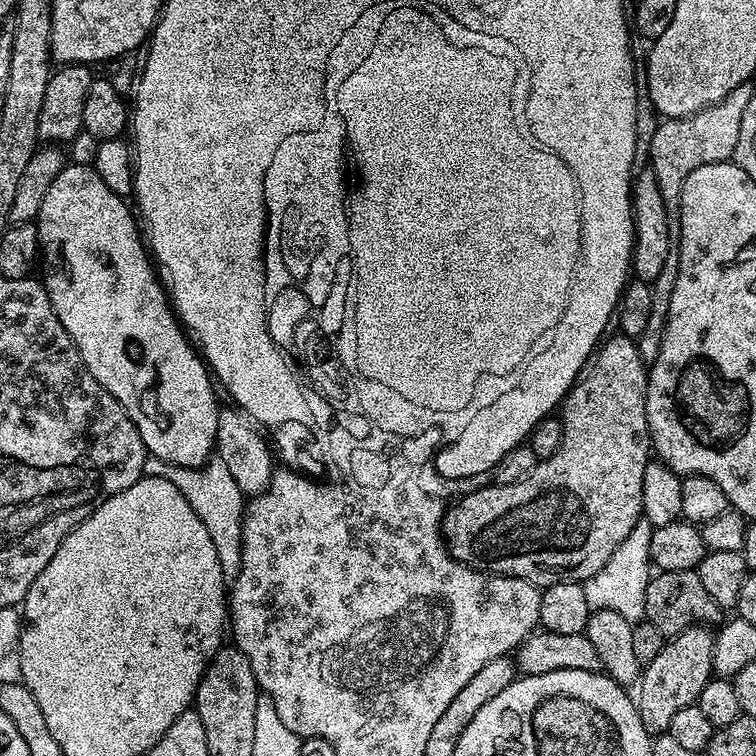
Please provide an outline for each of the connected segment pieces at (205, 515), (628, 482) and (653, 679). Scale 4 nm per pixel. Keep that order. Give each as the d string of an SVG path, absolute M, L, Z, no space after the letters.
M148 454L144 458L144 475L166 478L166 482L174 482L174 486L182 490L182 498L186 498L194 514L202 518L202 526L206 526L214 542L214 551L218 554L225 577L236 577L242 562L242 522L246 497L242 490L238 490L238 482L234 482L230 470L226 470L226 462L212 458L203 468L183 468Z
M623 334L615 335L609 335L592 353L591 358L582 366L575 384L564 397L562 407L558 412L558 419L562 424L562 442L555 454L548 460L540 460L535 470L526 474L518 482L513 484L489 483L489 488L480 488L477 492L462 497L453 508L451 505L450 510L445 511L442 535L449 556L453 556L454 559L462 562L468 568L475 568L478 572L486 572L494 576L513 576L537 586L547 586L557 584L560 580L583 582L590 579L594 574L598 574L598 570L602 570L602 566L606 566L610 554L614 554L614 550L618 550L618 546L622 546L626 534L630 534L632 527L642 518L644 510L642 506L642 474L646 474L646 466L650 463L652 435L648 432L648 415L646 414L648 368L640 356L637 341L633 337Z
M697 626L682 630L676 636L671 637L664 643L662 650L658 650L658 658L654 658L654 662L643 665L634 699L638 714L642 718L642 726L648 733L667 733L670 718L674 718L678 710L699 701L702 686L706 686L714 676L713 658L713 633L707 627Z

